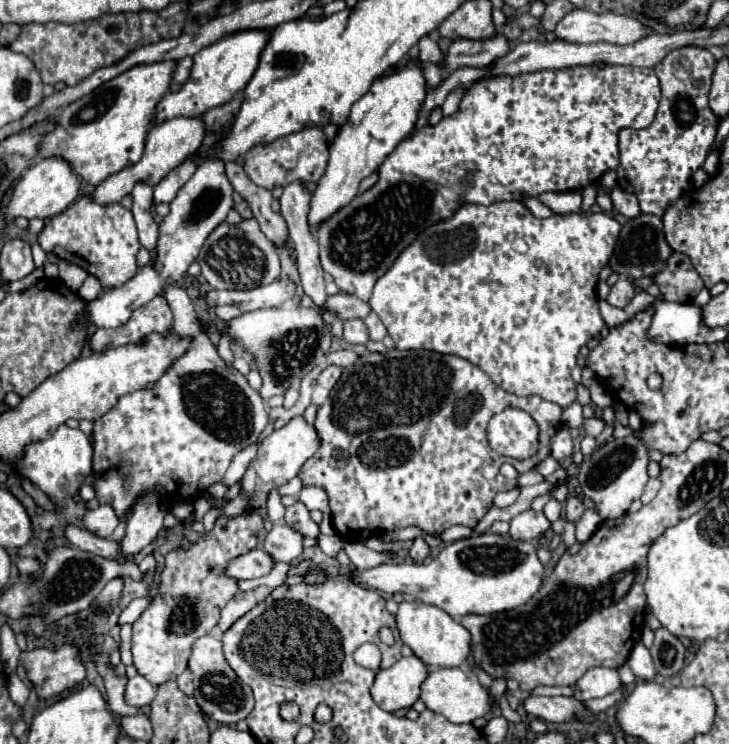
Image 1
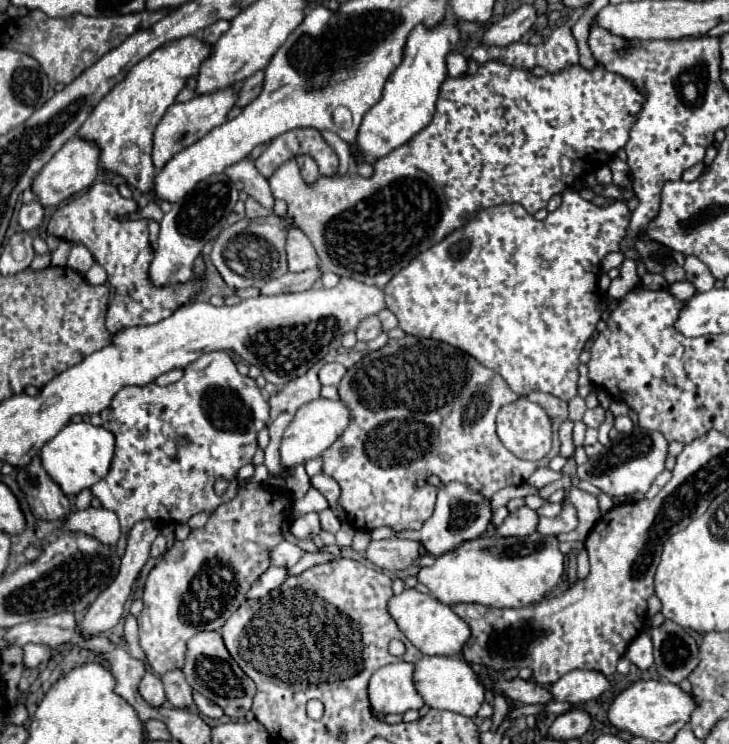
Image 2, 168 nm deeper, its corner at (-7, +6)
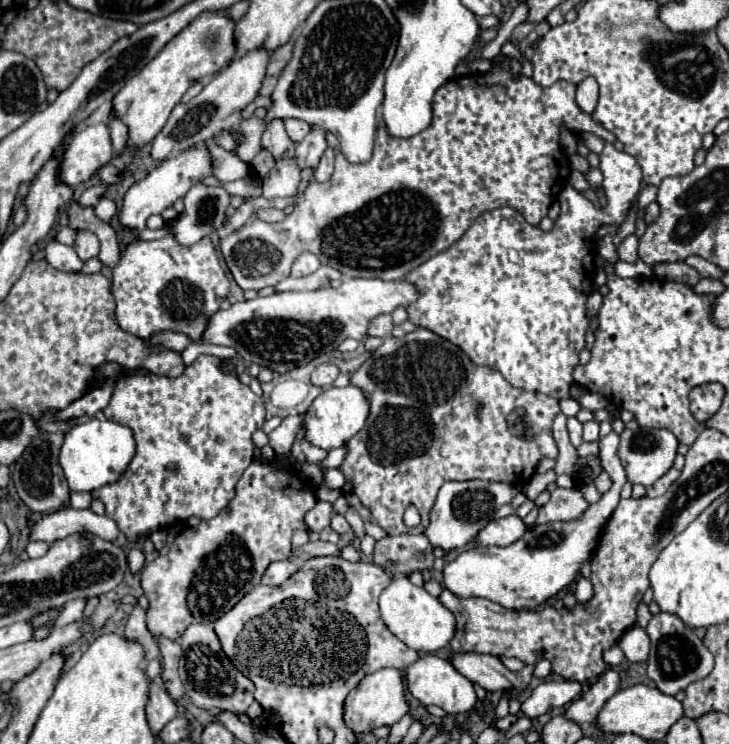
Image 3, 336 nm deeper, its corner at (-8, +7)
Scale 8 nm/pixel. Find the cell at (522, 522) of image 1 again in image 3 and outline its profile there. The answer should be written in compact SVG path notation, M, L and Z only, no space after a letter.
M512 514L500 520L492 520L478 536L478 546L486 546L486 544L494 544L494 546L506 546L512 544L514 540L518 540L524 532L526 532L526 524L522 522L520 516Z

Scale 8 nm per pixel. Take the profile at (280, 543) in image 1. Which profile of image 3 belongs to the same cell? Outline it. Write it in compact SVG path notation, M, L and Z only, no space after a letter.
M318 502L310 512L306 512L304 522L310 532L320 532L326 526L330 526L332 518L332 504L330 502Z

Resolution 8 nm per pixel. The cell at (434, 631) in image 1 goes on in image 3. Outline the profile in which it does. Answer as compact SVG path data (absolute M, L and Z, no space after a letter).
M394 576L392 584L382 592L380 596L380 612L384 624L390 628L390 632L400 638L406 646L434 654L450 644L450 640L456 634L456 620L454 614L434 596L430 596L424 588L414 586L406 576Z

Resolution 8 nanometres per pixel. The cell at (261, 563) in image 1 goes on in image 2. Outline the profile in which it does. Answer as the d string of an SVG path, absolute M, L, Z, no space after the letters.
M281 541L273 551L271 551L271 563L277 567L291 567L295 565L301 557L305 555L305 551L289 541Z

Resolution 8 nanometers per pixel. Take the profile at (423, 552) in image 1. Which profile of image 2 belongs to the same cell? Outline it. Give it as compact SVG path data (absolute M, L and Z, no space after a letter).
M445 483L445 485L437 485L437 503L435 503L435 511L429 517L429 521L425 521L425 525L419 531L399 531L397 537L403 539L415 539L419 541L427 553L431 553L433 557L439 557L441 553L449 553L449 549L455 549L457 545L461 545L461 541L471 541L481 537L489 523L491 523L491 501L485 499L481 493L469 489L469 485L465 483Z

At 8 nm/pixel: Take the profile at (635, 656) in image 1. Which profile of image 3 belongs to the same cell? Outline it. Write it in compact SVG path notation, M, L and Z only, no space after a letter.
M632 626L624 636L618 640L618 646L626 654L630 662L646 662L650 654L650 638L646 636L644 628Z

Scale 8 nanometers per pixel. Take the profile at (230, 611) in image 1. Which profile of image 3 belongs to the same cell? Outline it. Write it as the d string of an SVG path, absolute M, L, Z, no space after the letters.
M280 560L280 562L272 562L268 566L268 570L262 576L262 584L266 586L280 586L282 582L286 582L294 572L298 572L298 564L290 562L290 560Z

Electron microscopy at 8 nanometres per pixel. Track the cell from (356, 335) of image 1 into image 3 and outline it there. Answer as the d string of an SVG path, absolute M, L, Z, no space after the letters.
M388 314L384 316L376 316L372 322L370 322L370 328L368 328L368 336L380 336L380 338L386 338L390 336L394 324L392 324L392 318Z

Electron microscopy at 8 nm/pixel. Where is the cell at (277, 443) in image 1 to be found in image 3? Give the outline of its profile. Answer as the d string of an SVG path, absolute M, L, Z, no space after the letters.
M346 386L346 388L328 388L324 390L308 408L304 414L304 440L308 440L312 446L318 446L322 450L334 450L340 448L350 436L354 436L368 416L368 400L364 398L360 388Z

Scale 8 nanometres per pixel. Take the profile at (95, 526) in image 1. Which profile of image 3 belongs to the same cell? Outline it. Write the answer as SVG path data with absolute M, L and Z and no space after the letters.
M66 506L58 512L46 514L42 520L38 520L32 526L32 540L44 540L44 542L56 542L60 538L66 538L76 532L90 532L102 540L114 542L120 534L116 522L108 518L106 514L100 516L96 512L88 510L76 510L72 506Z

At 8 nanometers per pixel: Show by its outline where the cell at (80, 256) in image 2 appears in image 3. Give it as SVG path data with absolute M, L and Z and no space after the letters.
M78 232L76 234L76 242L74 242L74 250L78 254L78 258L82 262L96 258L100 252L100 242L92 232Z

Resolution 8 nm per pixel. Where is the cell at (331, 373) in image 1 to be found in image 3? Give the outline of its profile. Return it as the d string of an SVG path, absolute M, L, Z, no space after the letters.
M320 364L314 372L312 372L312 384L320 386L320 388L330 388L332 382L338 378L340 370L334 364Z

